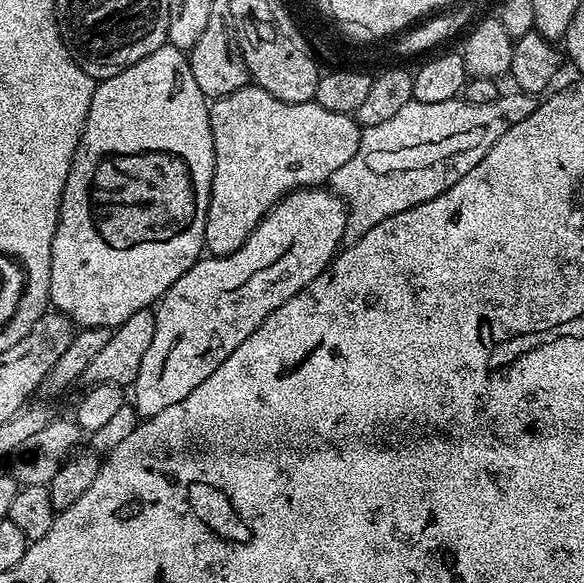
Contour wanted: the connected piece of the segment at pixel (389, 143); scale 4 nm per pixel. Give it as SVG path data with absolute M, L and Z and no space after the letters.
M512 90L509 96L508 93L501 94L494 102L481 104L472 104L463 98L446 102L418 102L411 99L394 118L363 129L358 142L358 154L354 154L354 158L350 158L346 166L334 170L330 181L331 191L348 206L347 239L356 240L366 234L366 230L378 226L378 222L394 214L402 214L402 210L430 202L438 198L438 194L450 190L450 186L454 186L458 178L470 174L470 170L474 170L474 166L482 162L490 146L494 146L494 142L498 142L498 138L502 138L502 134L506 134L510 126L518 126L522 118L530 118L537 103L537 97L519 90Z

